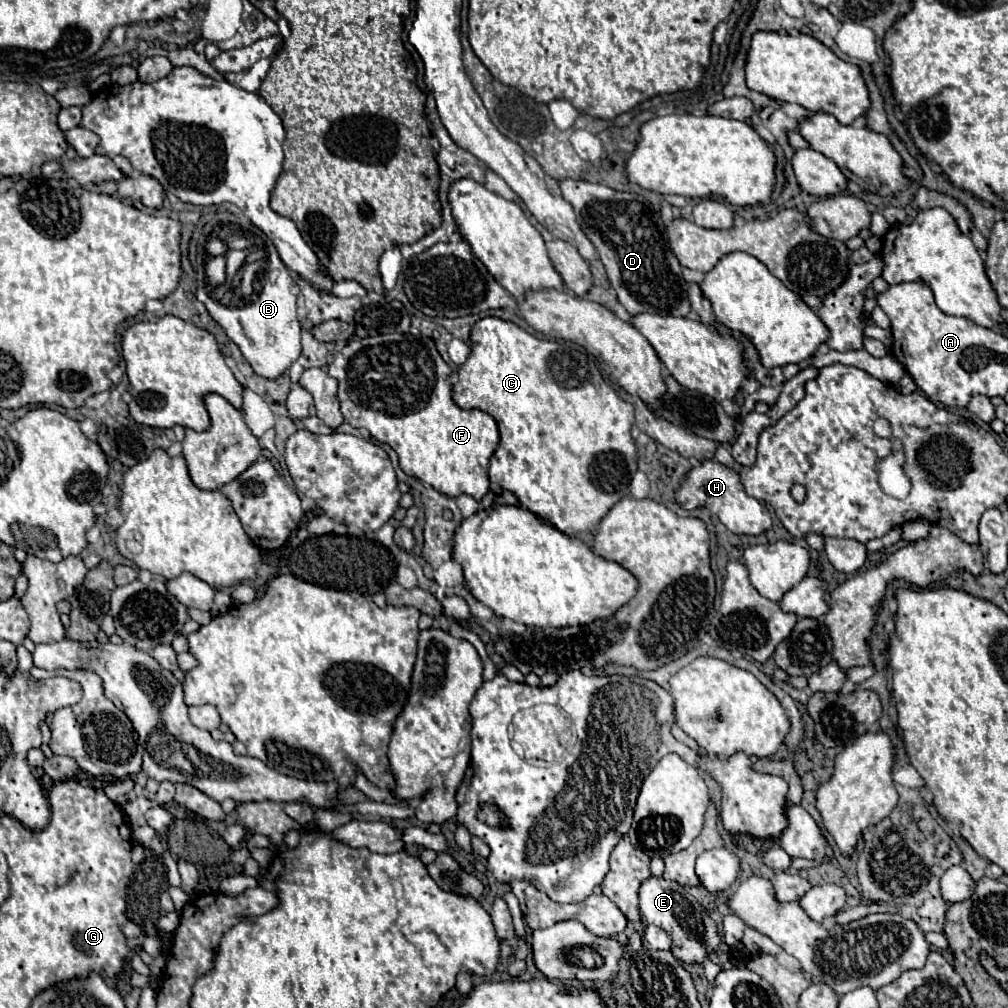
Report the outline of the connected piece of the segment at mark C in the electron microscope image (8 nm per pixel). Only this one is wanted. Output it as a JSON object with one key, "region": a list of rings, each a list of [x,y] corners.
{"region":[[[498,317],[480,319],[472,327],[470,341],[472,353],[458,369],[460,381],[452,389],[452,399],[458,407],[480,409],[498,423],[500,443],[490,457],[490,481],[514,493],[522,507],[566,535],[596,531],[612,505],[630,491],[632,471],[636,471],[636,445],[630,435],[634,407],[622,401],[604,381],[594,357],[582,353],[572,343],[538,339],[516,323]]]}

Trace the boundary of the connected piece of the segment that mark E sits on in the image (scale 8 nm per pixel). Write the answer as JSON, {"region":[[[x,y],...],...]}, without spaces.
{"region":[[[650,877],[644,881],[640,887],[640,911],[646,923],[662,927],[672,937],[672,955],[684,965],[698,965],[720,947],[722,937],[718,935],[714,919],[690,895],[690,891],[676,881],[666,881],[662,877]]]}

